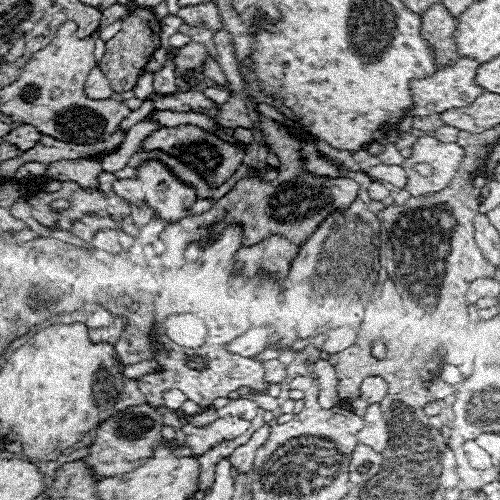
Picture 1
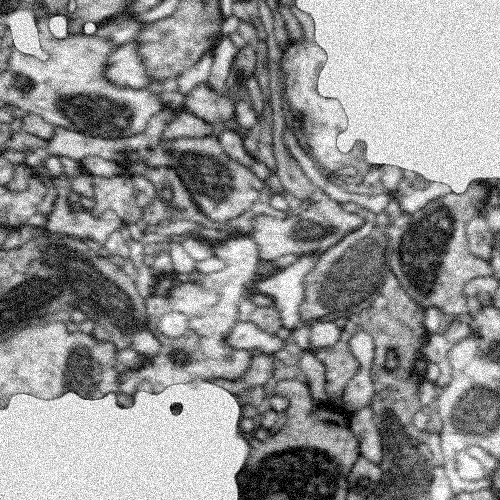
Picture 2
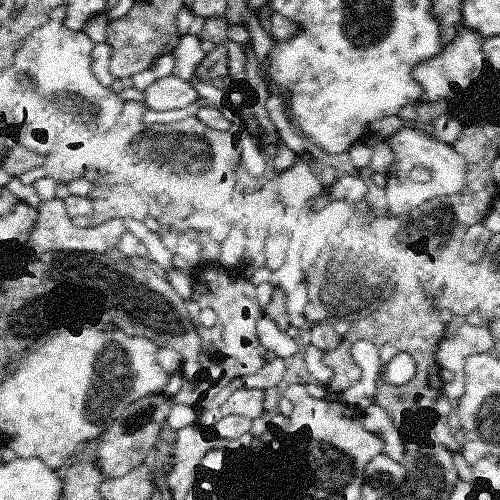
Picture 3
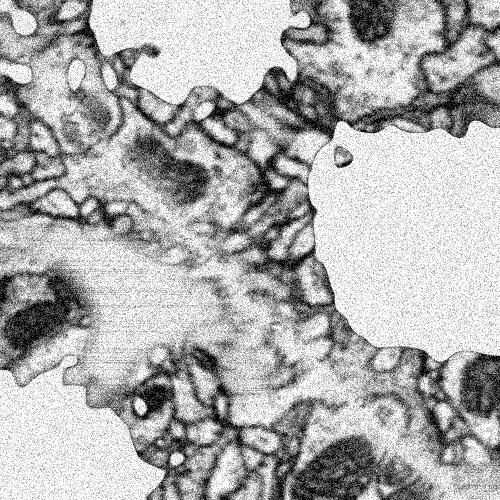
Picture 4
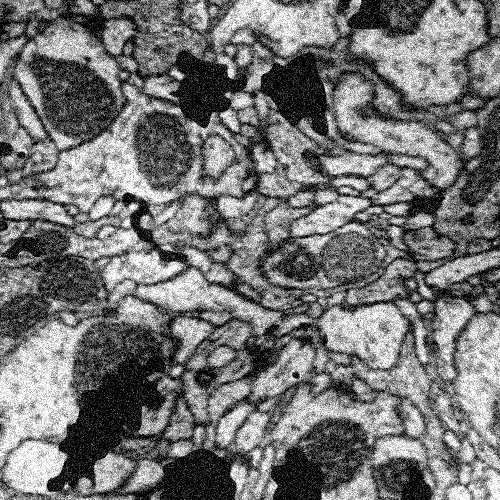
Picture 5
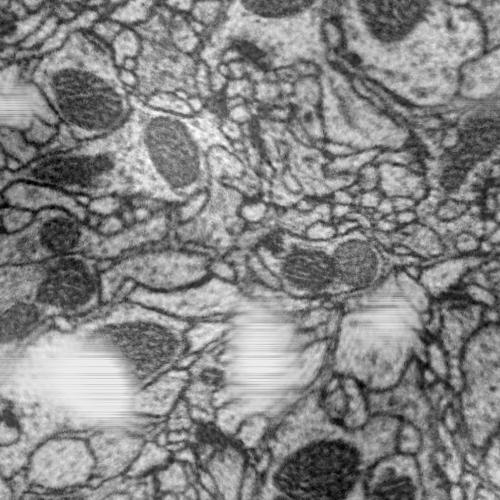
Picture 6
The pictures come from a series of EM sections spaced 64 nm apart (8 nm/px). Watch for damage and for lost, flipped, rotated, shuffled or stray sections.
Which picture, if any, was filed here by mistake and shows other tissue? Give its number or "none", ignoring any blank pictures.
none

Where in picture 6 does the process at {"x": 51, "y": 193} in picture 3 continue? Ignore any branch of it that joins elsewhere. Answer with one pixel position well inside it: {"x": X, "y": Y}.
{"x": 25, "y": 196}

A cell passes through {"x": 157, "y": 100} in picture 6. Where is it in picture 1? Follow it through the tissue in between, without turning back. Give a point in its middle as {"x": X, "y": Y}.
{"x": 182, "y": 102}

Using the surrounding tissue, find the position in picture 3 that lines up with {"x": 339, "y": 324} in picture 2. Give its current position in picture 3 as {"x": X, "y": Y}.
{"x": 341, "y": 331}

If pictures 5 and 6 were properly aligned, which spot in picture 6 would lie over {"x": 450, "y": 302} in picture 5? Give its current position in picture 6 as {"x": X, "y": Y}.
{"x": 453, "y": 309}

